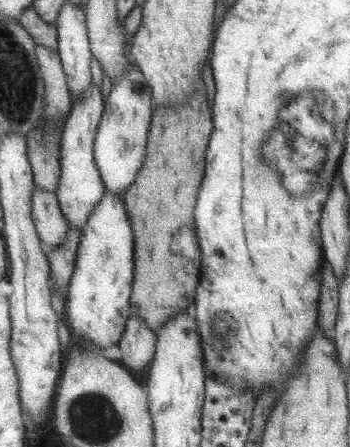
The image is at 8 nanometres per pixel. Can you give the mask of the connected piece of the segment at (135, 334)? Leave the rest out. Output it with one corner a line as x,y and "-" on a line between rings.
130,316
118,344
121,350
118,362
134,375
146,371
155,356
156,340
156,333
138,316

